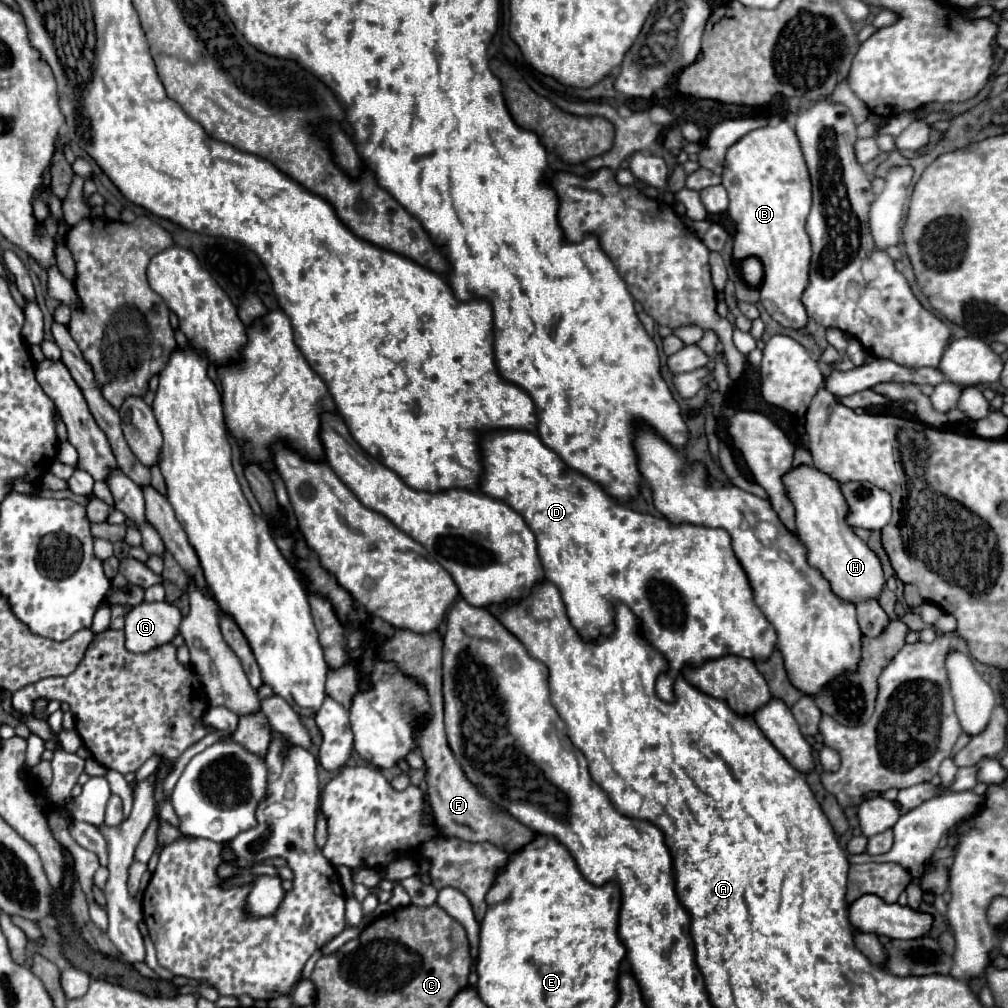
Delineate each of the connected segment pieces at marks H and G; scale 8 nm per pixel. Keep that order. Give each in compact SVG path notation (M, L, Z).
M801 464L783 474L783 486L787 490L787 498L795 506L797 536L807 548L807 560L825 576L835 596L851 604L877 600L885 588L883 566L867 542L853 532L851 524L847 524L849 508L847 500L843 500L841 484L819 468Z
M143 602L125 616L125 648L131 652L151 652L163 644L171 644L183 622L181 610L171 602Z

